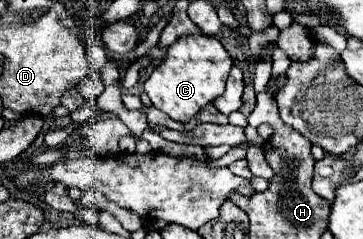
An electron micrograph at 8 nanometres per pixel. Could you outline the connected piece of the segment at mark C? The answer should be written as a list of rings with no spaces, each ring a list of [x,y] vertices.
[[[181,37],[173,45],[169,45],[163,65],[155,67],[149,79],[145,81],[145,93],[149,95],[153,107],[167,113],[173,121],[187,123],[199,113],[201,107],[221,97],[231,67],[233,61],[229,53],[215,37]]]

